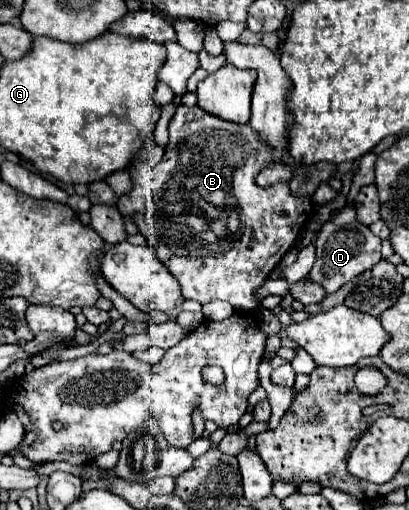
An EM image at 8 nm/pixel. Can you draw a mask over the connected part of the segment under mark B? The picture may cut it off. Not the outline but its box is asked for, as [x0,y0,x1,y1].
[117,105,313,311]

